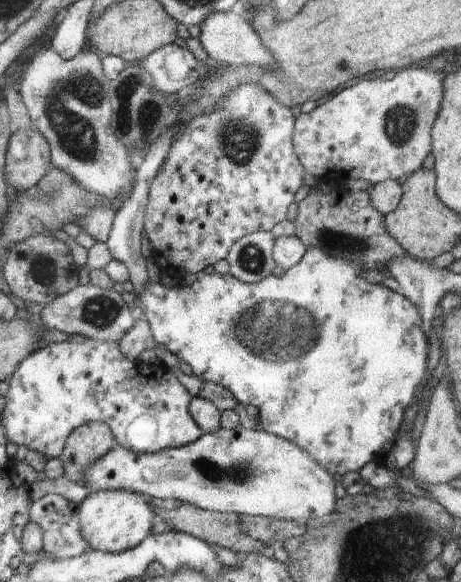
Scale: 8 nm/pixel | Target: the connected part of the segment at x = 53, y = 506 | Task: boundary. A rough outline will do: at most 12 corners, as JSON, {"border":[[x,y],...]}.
{"border":[[59,494],[28,510],[44,533],[42,556],[72,558],[92,549],[79,506]]}

